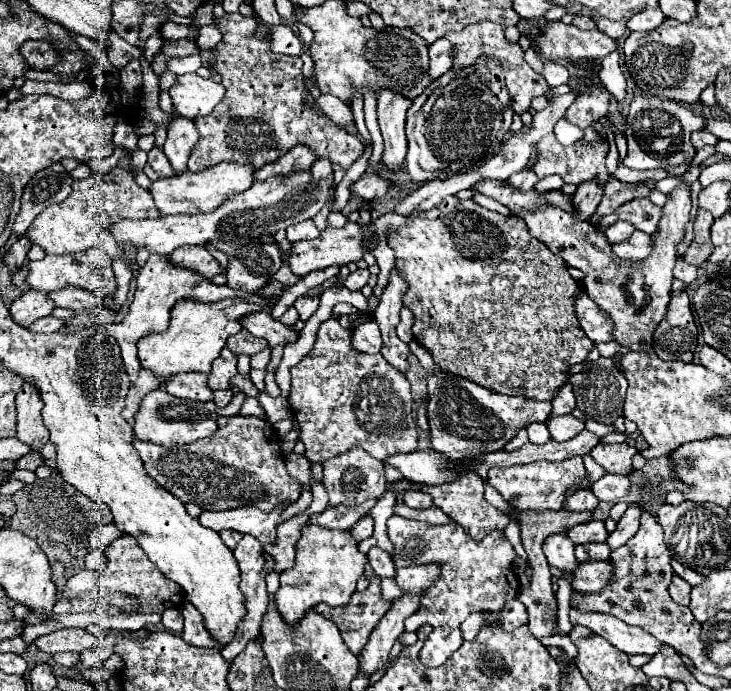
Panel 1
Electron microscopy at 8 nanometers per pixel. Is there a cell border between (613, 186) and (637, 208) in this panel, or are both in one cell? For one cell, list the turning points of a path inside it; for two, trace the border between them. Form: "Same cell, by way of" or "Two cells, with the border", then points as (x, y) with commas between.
Two cells, with the border (597, 226), (597, 220), (600, 220), (601, 216), (613, 213), (620, 205), (632, 201), (632, 199), (648, 198)

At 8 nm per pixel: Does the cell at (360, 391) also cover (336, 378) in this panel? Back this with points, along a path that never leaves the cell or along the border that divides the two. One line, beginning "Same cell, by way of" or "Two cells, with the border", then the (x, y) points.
Same cell, by way of (347, 384)

